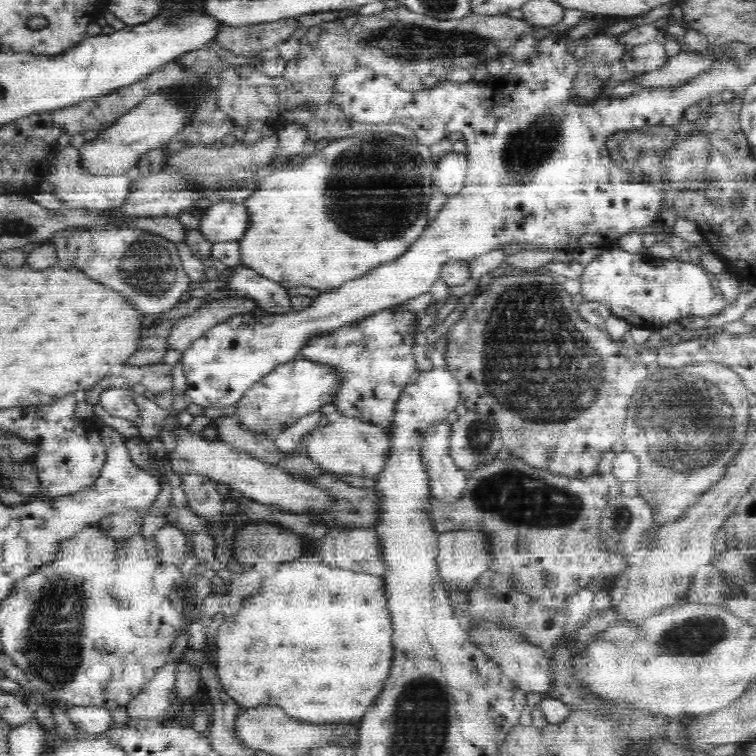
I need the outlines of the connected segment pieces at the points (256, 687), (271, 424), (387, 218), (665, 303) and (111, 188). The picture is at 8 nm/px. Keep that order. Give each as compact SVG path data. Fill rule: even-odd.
M291 560L272 570L273 573L270 574L270 577L263 582L264 590L244 604L244 610L240 612L242 616L238 616L238 620L232 624L222 626L222 630L218 632L218 654L216 654L214 668L218 673L221 685L238 705L244 705L244 707L279 707L296 719L314 723L359 722L376 704L376 700L384 688L384 682L388 680L390 670L392 670L392 660L394 660L394 648L390 644L392 620L390 620L390 612L386 606L388 579L372 573L355 572L353 569L336 567L322 561Z
M296 354L290 361L276 365L266 376L250 384L250 388L245 390L238 402L240 421L245 428L264 432L269 439L275 440L280 430L292 426L300 416L314 412L324 404L334 403L348 379L345 375L346 372L336 365L330 365L330 362L314 361L302 354Z
M372 128L374 132L358 136L350 136L350 138L334 139L329 141L322 150L316 150L316 154L306 157L301 164L282 167L281 170L274 171L269 175L258 179L257 186L249 199L244 200L250 214L252 214L252 224L250 230L240 240L241 261L246 262L254 270L262 273L264 276L269 276L271 280L286 286L286 289L291 287L311 287L320 292L333 291L336 288L345 284L348 280L356 280L370 271L381 267L384 264L397 260L418 241L422 235L422 230L426 229L428 222L428 202L430 202L430 194L432 194L432 180L428 170L428 163L424 162L420 153L417 150L417 143L414 139L403 137L401 134L394 133L380 128Z
M622 248L600 250L600 254L582 270L579 280L581 293L589 302L604 305L610 309L612 316L623 318L630 326L660 328L670 322L682 319L704 319L706 323L722 314L729 305L726 298L713 287L713 275L699 268L692 262L680 262L677 256L666 258L651 257L644 253L630 254Z
M68 145L60 148L59 152L54 156L50 170L42 178L38 190L49 190L54 198L58 198L64 204L66 209L90 211L122 206L130 187L131 181L126 173L98 174L91 172L89 168L85 168L81 159L80 149L77 150L72 145Z

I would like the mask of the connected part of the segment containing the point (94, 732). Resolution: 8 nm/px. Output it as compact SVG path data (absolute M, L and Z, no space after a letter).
M70 706L67 714L80 732L88 733L91 737L102 736L115 727L112 711L105 707Z

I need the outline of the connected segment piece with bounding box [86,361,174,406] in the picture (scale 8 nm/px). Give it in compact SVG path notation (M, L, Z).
M160 361L146 365L124 365L117 376L101 378L94 386L86 390L86 401L90 406L96 406L99 402L99 394L107 388L124 388L133 384L143 384L155 395L172 391L172 373L174 365L164 364Z

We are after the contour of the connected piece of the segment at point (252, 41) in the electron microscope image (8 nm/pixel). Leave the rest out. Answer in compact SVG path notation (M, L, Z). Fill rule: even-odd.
M299 17L246 25L226 25L226 28L222 28L222 36L218 36L214 41L235 55L253 56L288 40L298 27Z

